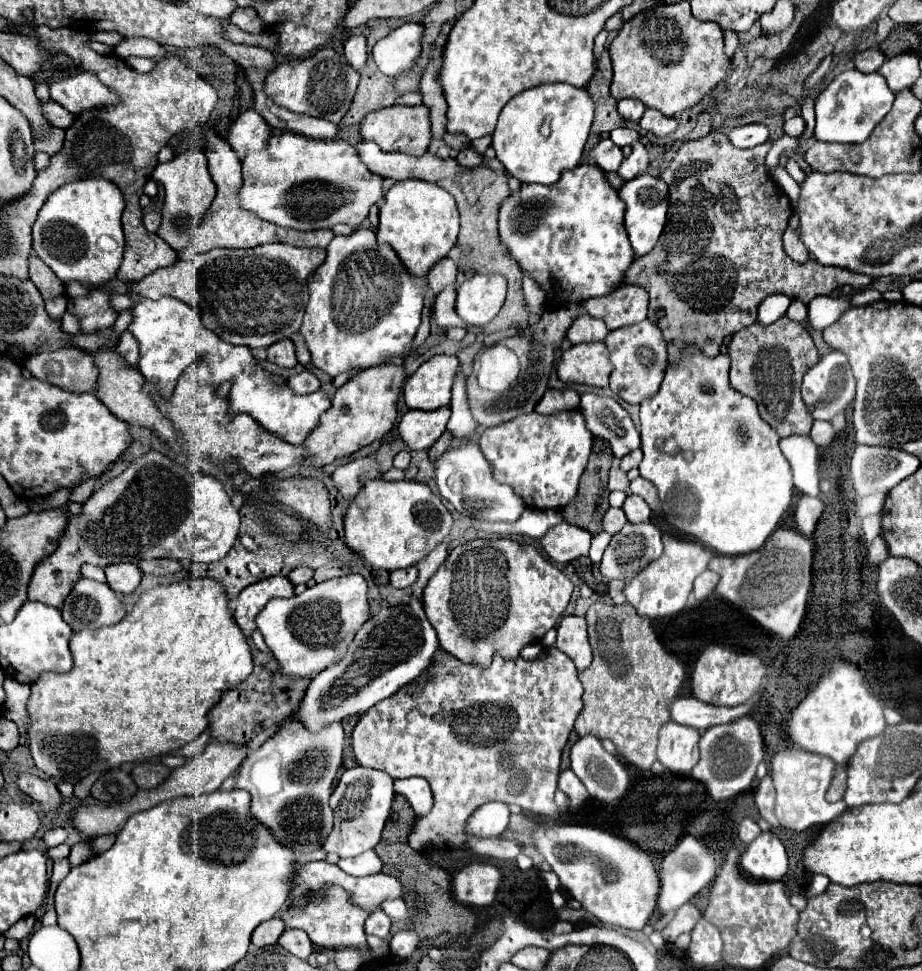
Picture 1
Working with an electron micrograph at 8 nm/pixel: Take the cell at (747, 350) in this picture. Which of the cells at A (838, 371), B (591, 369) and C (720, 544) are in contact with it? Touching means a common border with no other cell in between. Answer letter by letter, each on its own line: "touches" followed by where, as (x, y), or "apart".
A: touches (801, 394)
B: apart
C: touches (749, 397)

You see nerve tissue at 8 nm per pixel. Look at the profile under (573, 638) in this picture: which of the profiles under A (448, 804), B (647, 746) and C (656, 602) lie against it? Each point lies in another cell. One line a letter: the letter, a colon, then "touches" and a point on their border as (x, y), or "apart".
A: touches (568, 656)
B: touches (588, 642)
C: apart

